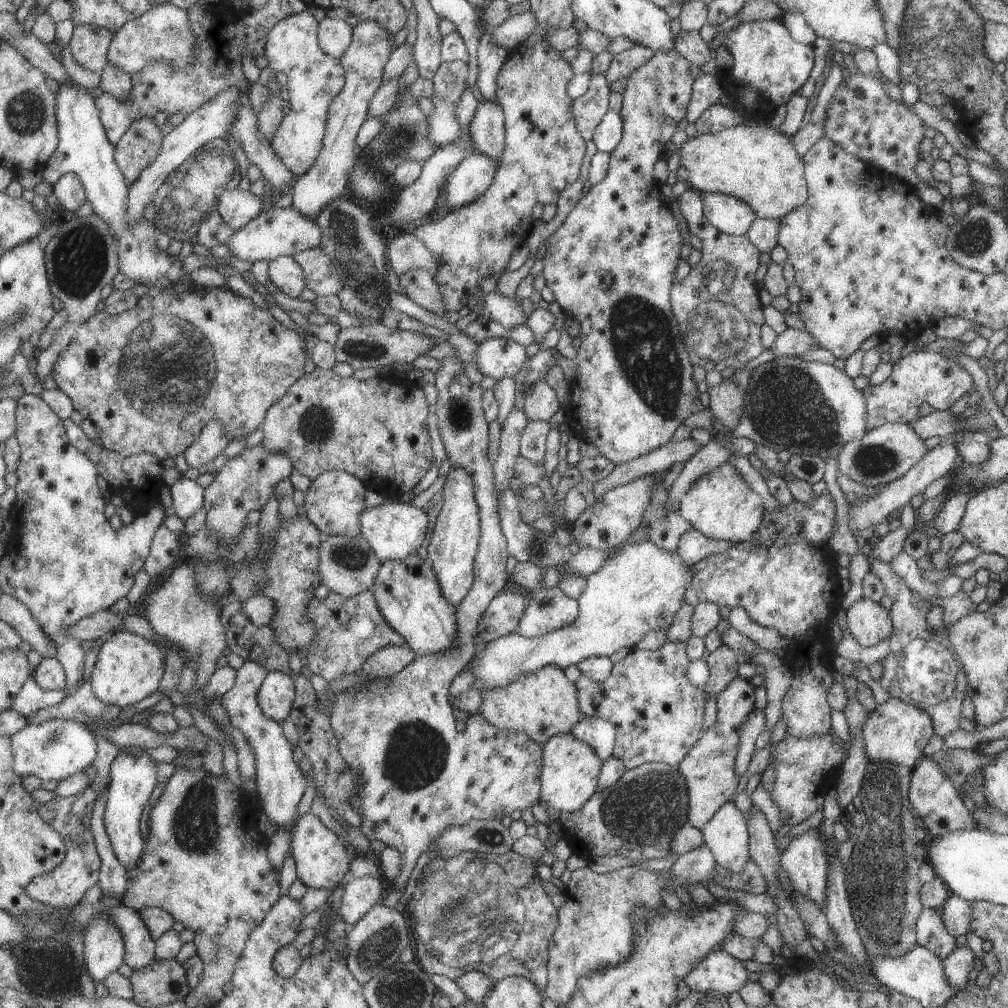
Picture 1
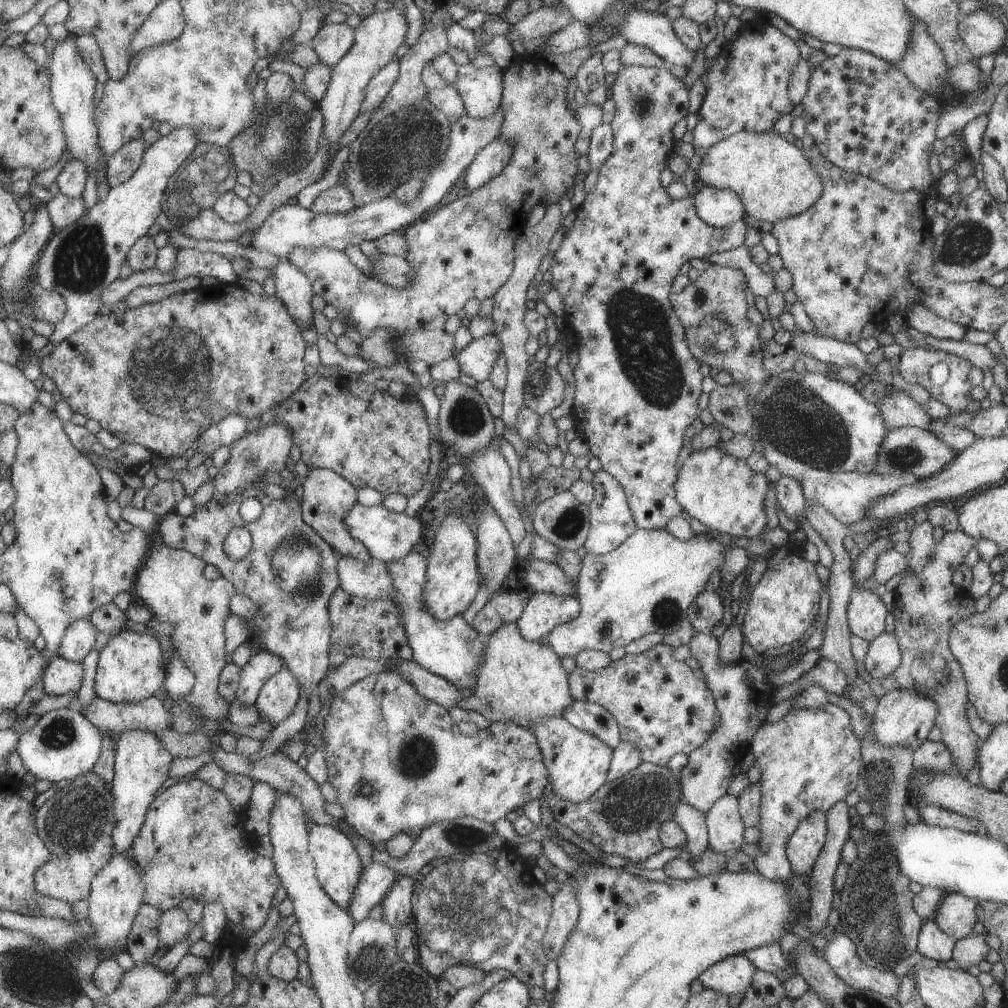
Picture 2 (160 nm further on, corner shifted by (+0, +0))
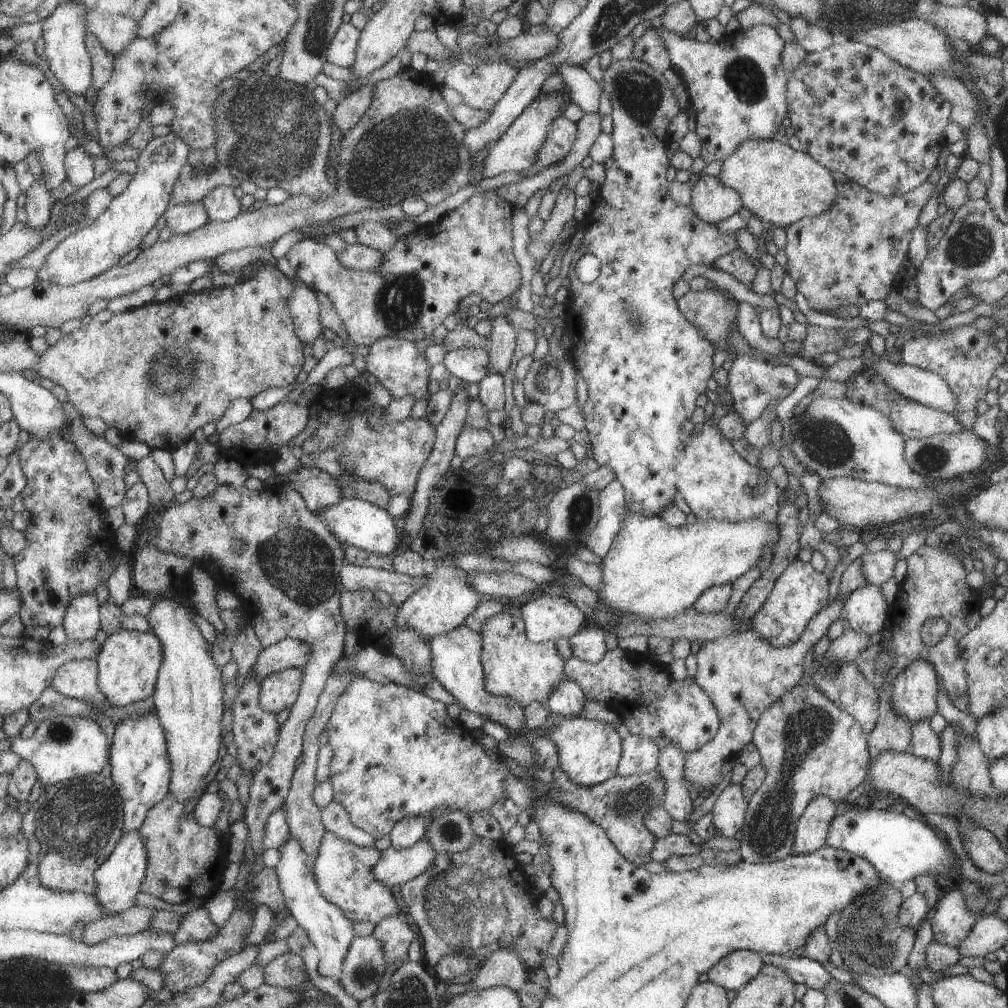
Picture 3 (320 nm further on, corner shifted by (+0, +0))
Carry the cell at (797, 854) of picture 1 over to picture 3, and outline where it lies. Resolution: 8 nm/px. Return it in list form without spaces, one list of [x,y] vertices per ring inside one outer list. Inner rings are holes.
[[[819,794],[810,800],[805,812],[798,818],[793,854],[809,854],[825,844],[827,829],[838,806],[827,794]]]

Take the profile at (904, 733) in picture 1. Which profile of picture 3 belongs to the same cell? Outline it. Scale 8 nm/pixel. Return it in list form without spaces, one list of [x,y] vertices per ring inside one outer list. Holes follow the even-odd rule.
[[[915,659],[893,678],[892,711],[907,717],[911,725],[935,712],[935,671],[930,662]]]

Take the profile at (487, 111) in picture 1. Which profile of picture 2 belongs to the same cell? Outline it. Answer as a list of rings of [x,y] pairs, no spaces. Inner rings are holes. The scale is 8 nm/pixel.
[[[470,62],[458,65],[452,86],[460,94],[467,116],[483,118],[500,106],[502,71],[496,64],[486,67],[476,67]]]

